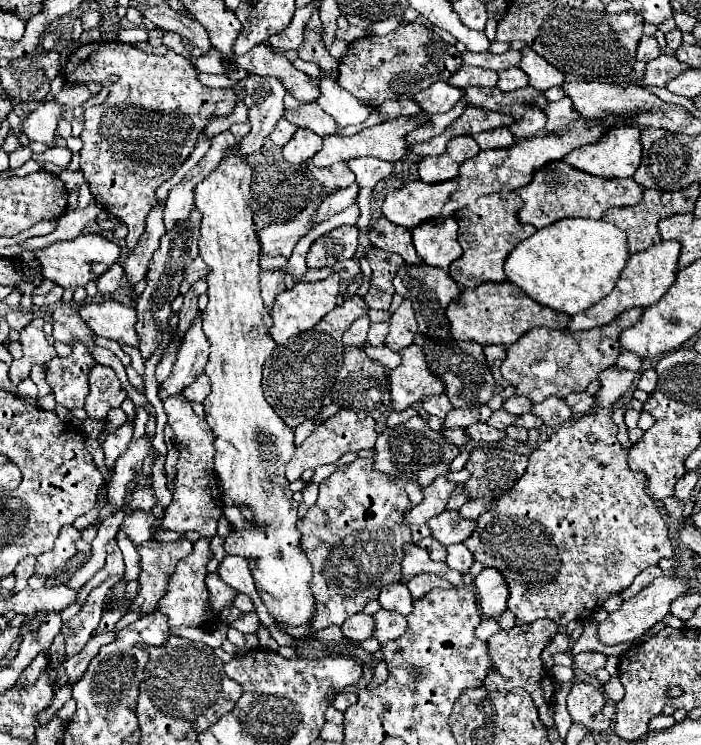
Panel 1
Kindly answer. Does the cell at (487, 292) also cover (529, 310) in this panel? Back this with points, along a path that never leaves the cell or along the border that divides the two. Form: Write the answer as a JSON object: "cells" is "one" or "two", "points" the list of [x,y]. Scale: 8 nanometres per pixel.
{"cells":"one","points":[[506,302]]}

